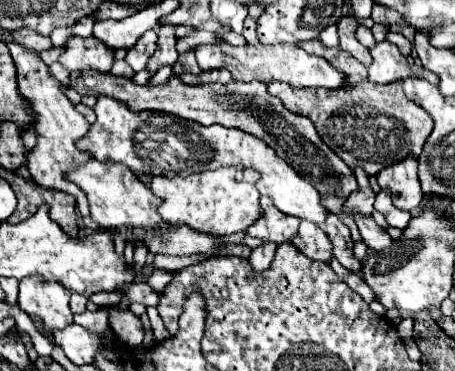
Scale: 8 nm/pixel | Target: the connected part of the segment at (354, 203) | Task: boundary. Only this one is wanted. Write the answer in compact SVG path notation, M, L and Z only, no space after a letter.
M364 187L364 189L356 189L354 191L354 197L352 199L346 199L344 207L352 213L354 209L364 213L364 215L370 215L372 209L374 209L374 191L370 187Z

